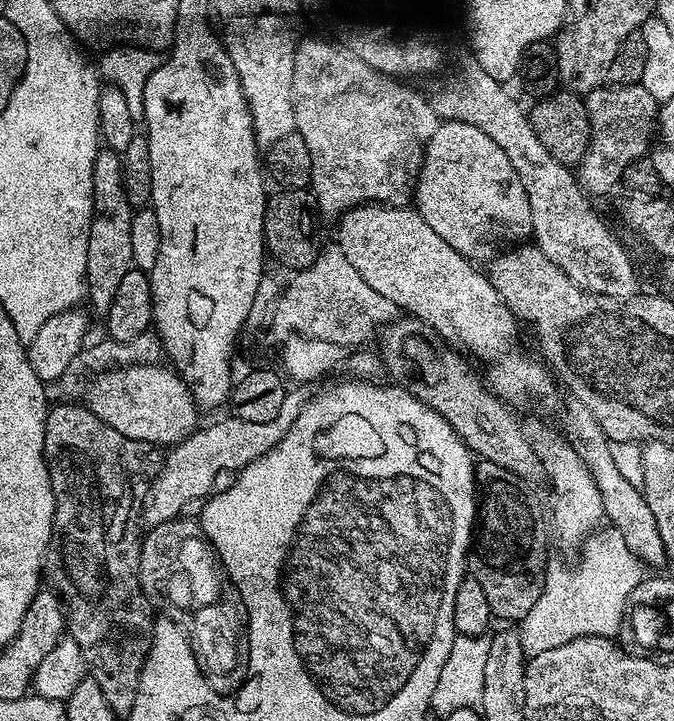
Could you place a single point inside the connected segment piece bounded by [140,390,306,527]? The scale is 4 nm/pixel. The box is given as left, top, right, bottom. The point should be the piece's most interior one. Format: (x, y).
(190, 467)

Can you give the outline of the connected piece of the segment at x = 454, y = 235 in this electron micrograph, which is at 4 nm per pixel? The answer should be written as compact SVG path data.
M445 120L434 130L434 138L430 138L424 151L420 177L416 179L414 207L434 234L446 238L458 254L473 262L491 261L505 246L527 241L532 236L530 198L526 198L526 186L522 186L522 178L518 178L518 170L510 166L506 150L502 150L490 134L482 134L478 126L466 122Z

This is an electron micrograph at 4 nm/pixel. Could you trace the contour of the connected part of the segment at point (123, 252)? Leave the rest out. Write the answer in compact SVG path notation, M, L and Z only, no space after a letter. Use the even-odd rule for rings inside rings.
M101 147L94 158L94 190L92 191L92 221L90 242L86 242L85 293L93 315L105 317L114 300L122 277L133 268L130 226L134 209L122 186L122 156L110 148Z

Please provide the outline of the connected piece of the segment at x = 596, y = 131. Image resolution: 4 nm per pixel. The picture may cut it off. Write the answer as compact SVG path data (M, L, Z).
M641 83L601 86L584 96L586 114L592 137L584 159L578 165L581 188L593 197L608 192L620 184L630 162L649 155L658 124L658 101Z

